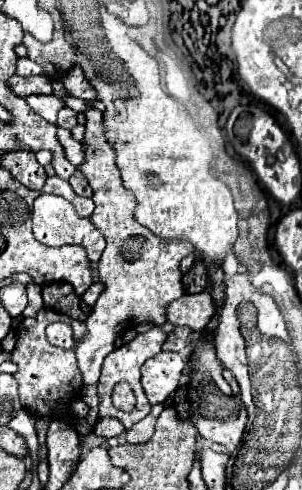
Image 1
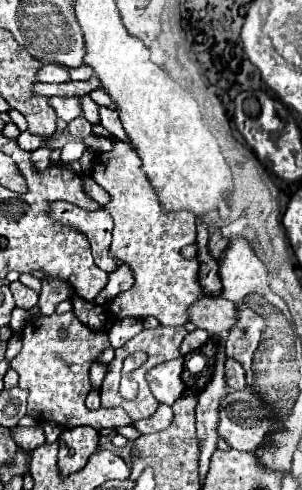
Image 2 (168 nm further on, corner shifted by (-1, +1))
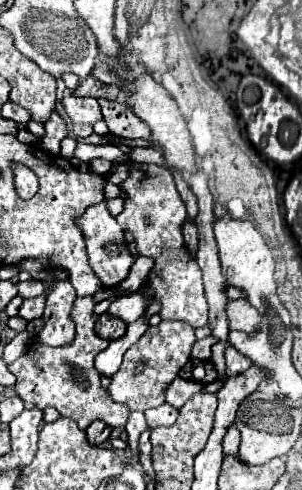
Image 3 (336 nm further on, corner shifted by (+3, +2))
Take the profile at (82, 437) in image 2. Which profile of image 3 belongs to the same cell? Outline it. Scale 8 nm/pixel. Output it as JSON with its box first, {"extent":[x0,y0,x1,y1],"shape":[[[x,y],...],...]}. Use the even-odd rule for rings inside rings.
{"extent":[86,421,112,445],"shape":[[[94,421],[94,423],[86,429],[88,441],[90,441],[92,445],[100,445],[100,443],[108,441],[110,433],[112,433],[112,427],[108,427],[104,421]]]}

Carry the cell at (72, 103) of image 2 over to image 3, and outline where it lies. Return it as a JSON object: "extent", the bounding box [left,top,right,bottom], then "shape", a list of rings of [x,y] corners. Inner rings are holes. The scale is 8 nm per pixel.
{"extent":[62,95,102,125],"shape":[[[64,95],[62,105],[72,119],[72,123],[84,123],[84,125],[94,125],[96,121],[102,119],[98,99],[94,97],[76,97],[76,95]]]}

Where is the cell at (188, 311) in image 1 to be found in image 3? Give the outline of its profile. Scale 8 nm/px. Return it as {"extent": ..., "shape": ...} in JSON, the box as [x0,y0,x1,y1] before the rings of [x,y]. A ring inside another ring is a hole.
{"extent":[226,299,262,335],"shape":[[[246,299],[230,301],[226,307],[226,313],[228,313],[230,329],[238,329],[238,331],[244,331],[248,335],[256,333],[262,325],[262,313],[256,311]]]}

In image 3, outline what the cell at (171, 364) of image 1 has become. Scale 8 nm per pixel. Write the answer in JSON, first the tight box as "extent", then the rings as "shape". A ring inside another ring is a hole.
{"extent":[166,377,202,409],"shape":[[[178,377],[178,379],[174,379],[174,383],[166,391],[166,403],[180,409],[194,393],[200,393],[200,391],[202,391],[202,383],[186,381],[186,379]]]}

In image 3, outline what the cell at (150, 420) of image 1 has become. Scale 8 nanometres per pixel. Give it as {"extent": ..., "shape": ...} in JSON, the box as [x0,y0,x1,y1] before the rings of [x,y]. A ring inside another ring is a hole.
{"extent":[146,403,178,429],"shape":[[[168,403],[146,411],[146,421],[148,421],[150,429],[160,427],[160,425],[174,425],[176,419],[178,419],[178,409],[174,409],[174,407],[168,405]]]}

